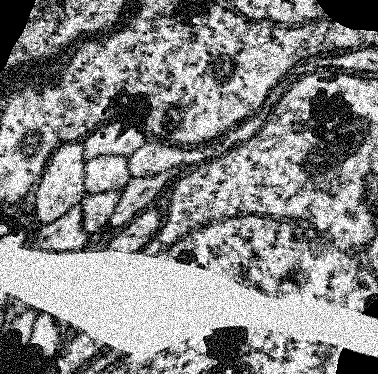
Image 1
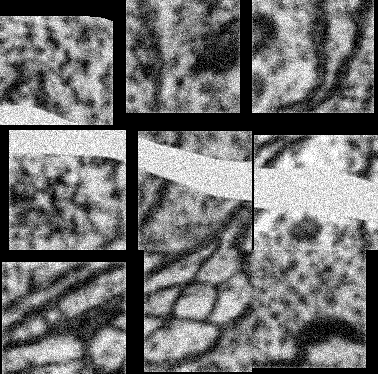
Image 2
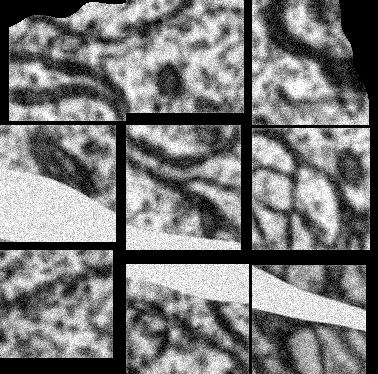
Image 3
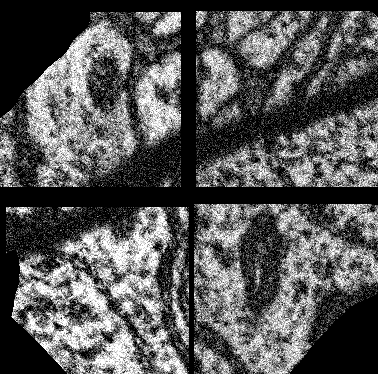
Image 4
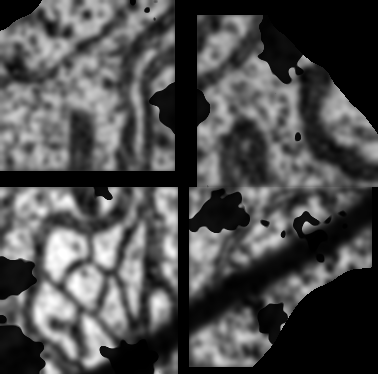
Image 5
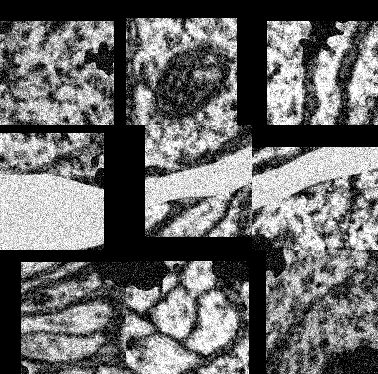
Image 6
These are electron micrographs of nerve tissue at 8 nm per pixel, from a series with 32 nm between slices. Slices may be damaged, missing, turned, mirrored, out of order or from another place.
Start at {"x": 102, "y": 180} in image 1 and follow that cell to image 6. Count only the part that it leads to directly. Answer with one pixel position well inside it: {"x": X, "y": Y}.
{"x": 175, "y": 318}

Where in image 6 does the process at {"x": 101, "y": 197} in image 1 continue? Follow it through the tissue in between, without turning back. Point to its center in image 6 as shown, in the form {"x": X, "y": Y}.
{"x": 141, "y": 296}

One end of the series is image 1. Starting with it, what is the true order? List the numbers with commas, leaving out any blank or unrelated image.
1, 2, 3, 4, 5, 6

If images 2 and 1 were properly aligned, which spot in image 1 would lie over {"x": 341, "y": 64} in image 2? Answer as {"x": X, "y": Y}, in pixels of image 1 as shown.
{"x": 347, "y": 55}

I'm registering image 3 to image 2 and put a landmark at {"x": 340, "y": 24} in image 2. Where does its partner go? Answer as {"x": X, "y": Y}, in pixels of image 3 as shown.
{"x": 14, "y": 74}

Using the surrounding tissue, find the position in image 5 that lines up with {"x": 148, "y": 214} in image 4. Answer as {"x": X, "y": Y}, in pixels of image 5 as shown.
{"x": 107, "y": 131}

